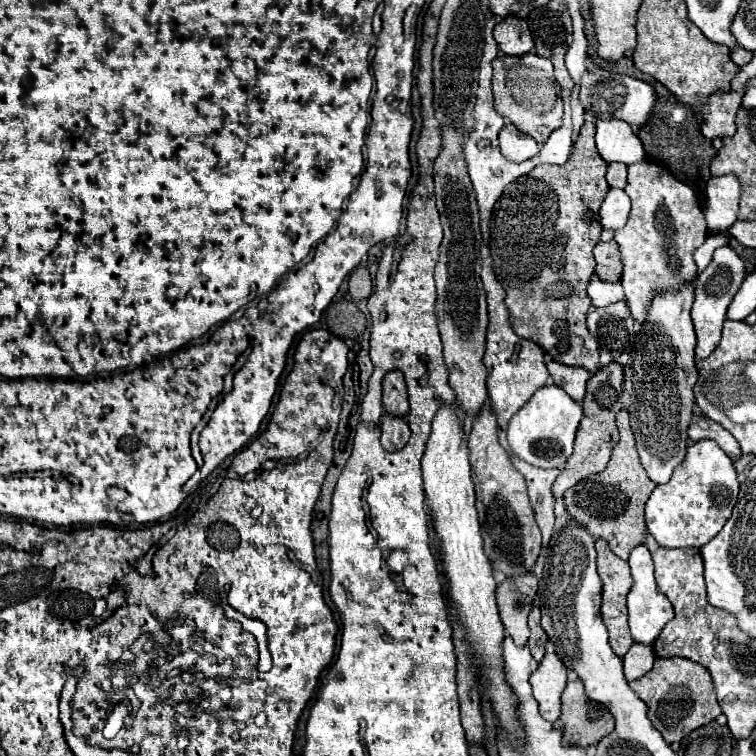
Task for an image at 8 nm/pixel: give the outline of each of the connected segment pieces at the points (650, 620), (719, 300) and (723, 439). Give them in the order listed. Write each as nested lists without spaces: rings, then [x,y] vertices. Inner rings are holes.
[[[639,544],[637,548],[631,550],[631,556],[629,556],[629,566],[631,566],[631,574],[633,574],[633,588],[627,596],[627,608],[629,608],[629,630],[631,630],[631,636],[635,642],[641,642],[641,644],[653,644],[659,636],[659,632],[663,630],[663,626],[671,620],[673,616],[673,606],[671,602],[667,600],[667,596],[659,594],[657,592],[657,586],[655,586],[655,578],[653,578],[653,560],[651,560],[651,554],[649,550]]]
[[[723,246],[717,248],[713,254],[711,264],[695,278],[693,286],[695,286],[695,302],[691,308],[691,318],[695,324],[695,334],[697,334],[697,346],[695,346],[695,358],[707,358],[715,346],[719,344],[721,338],[721,328],[725,322],[725,310],[733,298],[733,294],[739,290],[741,282],[745,278],[745,264],[743,260],[737,256],[735,250]]]
[[[699,410],[693,412],[693,420],[691,420],[691,424],[689,424],[689,438],[691,438],[693,442],[703,440],[703,438],[711,438],[711,440],[715,440],[729,456],[735,456],[735,458],[737,458],[737,456],[741,454],[741,448],[739,448],[737,440],[735,440],[721,424],[705,418]]]

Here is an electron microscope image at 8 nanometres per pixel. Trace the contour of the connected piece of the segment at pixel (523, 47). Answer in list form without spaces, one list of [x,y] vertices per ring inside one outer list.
[[[507,16],[495,26],[495,40],[499,44],[499,50],[509,56],[521,56],[533,48],[529,26],[517,16]]]

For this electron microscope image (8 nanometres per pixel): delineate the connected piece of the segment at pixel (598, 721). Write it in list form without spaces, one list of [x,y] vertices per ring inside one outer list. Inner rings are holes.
[[[567,682],[565,692],[561,696],[561,722],[563,722],[563,738],[579,736],[579,746],[597,744],[601,738],[613,732],[615,718],[597,702],[589,700],[583,690],[583,682]]]

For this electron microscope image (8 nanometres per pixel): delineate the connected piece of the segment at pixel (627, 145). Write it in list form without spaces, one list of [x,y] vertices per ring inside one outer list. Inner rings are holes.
[[[599,120],[595,142],[599,156],[609,164],[611,162],[633,164],[643,160],[645,156],[641,140],[633,134],[631,126],[623,120]]]

